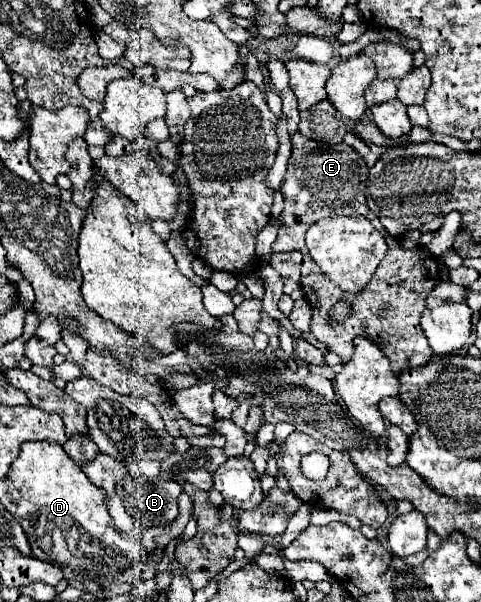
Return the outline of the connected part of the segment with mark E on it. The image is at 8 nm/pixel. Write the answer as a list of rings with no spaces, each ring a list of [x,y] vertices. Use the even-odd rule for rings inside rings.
[[[296,133],[292,137],[292,155],[288,161],[288,173],[282,183],[282,197],[284,197],[284,211],[280,215],[278,239],[274,241],[272,249],[276,253],[282,251],[296,251],[300,249],[306,253],[304,235],[306,231],[324,217],[334,215],[364,215],[364,189],[366,189],[366,173],[368,167],[364,159],[346,143],[340,145],[318,145]]]

